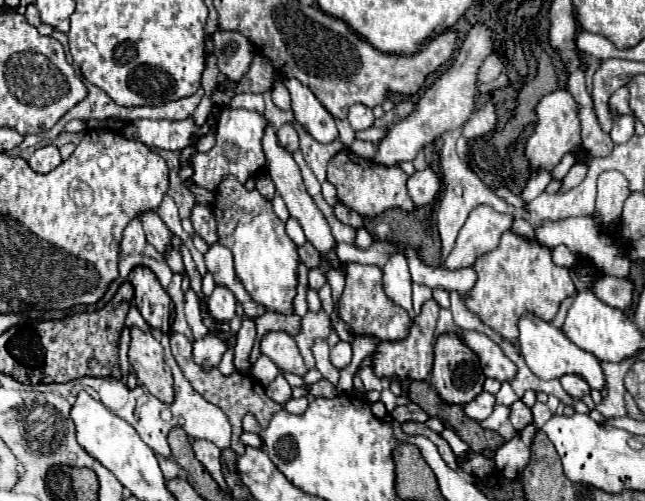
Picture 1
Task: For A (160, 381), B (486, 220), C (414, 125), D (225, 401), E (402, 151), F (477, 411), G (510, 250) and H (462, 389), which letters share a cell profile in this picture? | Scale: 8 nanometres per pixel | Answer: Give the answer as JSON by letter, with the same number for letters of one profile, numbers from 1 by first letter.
{"A":1,"B":2,"C":3,"D":4,"E":3,"F":5,"G":6,"H":7}

